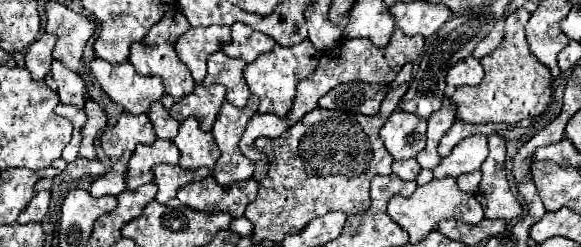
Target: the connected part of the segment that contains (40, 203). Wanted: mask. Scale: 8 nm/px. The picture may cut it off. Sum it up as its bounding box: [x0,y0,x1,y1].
[18,192,50,224]

